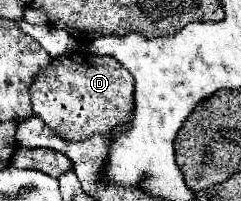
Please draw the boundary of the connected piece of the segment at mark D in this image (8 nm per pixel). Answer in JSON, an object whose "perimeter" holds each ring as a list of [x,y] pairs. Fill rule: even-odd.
{"perimeter":[[[91,53],[57,57],[53,67],[41,71],[29,87],[33,115],[41,117],[55,135],[69,141],[81,141],[97,133],[101,135],[129,121],[133,107],[133,83],[133,75],[129,75],[129,71],[113,57]]]}

